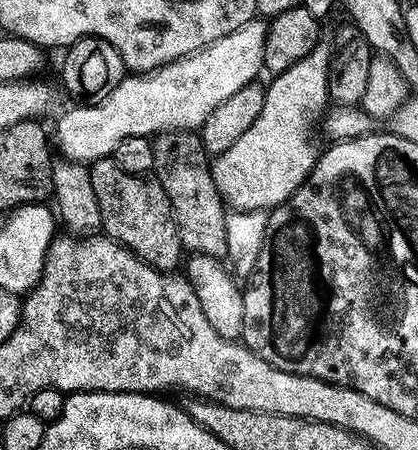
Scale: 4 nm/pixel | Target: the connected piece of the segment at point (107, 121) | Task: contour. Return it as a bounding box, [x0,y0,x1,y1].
[52,18,267,162]

